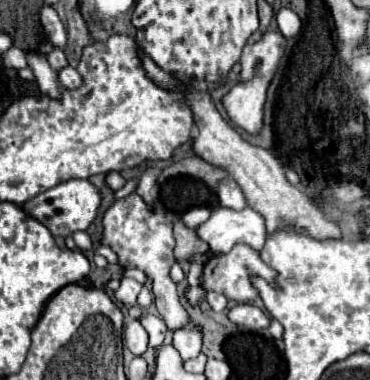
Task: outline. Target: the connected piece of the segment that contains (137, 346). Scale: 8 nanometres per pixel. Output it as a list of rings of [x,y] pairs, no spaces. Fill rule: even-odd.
[[[137,319],[129,321],[123,331],[123,341],[133,355],[143,355],[147,351],[147,333]]]

